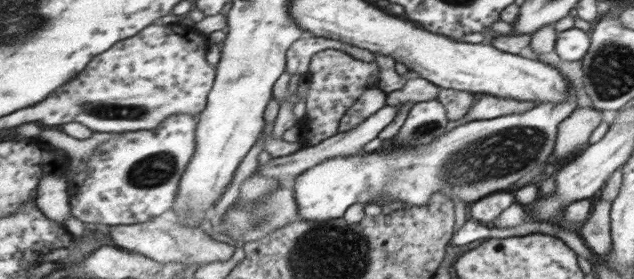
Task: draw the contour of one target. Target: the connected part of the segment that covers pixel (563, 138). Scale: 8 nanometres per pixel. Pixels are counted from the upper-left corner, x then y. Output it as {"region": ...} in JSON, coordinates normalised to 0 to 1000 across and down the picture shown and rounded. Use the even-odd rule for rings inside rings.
{"region":[[[910,384],[880,452],[874,552],[879,566],[899,573],[907,545],[920,530],[920,516],[929,509],[929,487],[945,452],[948,412],[934,384]]]}

